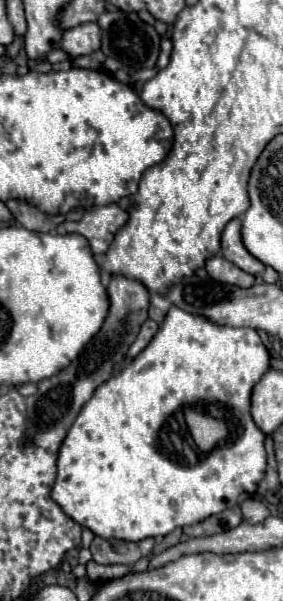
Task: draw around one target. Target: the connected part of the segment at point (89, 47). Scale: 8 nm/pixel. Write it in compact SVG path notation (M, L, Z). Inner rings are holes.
M86 22L80 26L74 26L70 30L66 30L62 34L62 44L60 48L76 58L76 56L84 56L84 54L92 54L94 50L100 48L100 30L98 24L94 22Z

